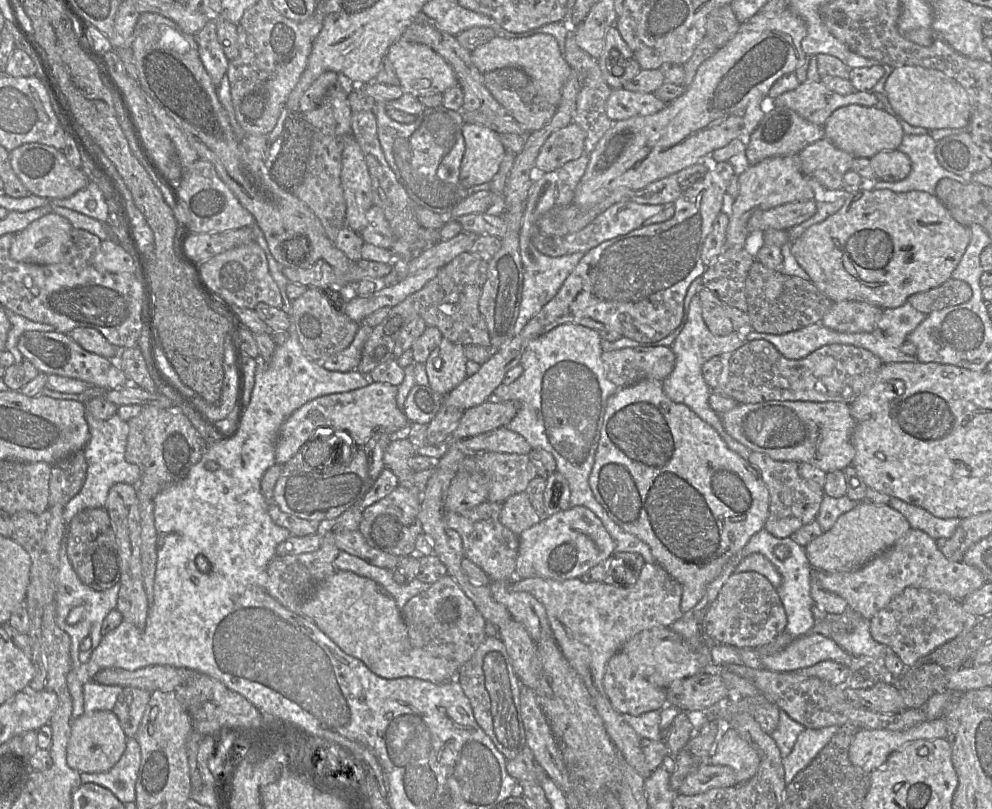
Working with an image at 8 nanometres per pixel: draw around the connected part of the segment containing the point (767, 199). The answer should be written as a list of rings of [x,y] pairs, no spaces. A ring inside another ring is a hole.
[[[799,155],[776,156],[750,165],[738,176],[739,194],[732,205],[732,215],[726,231],[725,248],[744,247],[749,232],[747,223],[751,214],[756,210],[774,208],[786,203],[800,201],[834,202],[847,199],[850,195],[844,189],[826,189],[815,179],[804,175],[800,168]]]

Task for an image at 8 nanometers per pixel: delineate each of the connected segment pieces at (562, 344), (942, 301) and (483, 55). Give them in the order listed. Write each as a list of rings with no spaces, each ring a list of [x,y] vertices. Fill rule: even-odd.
[[[683,320],[668,336],[652,343],[640,343],[623,336],[610,342],[602,339],[597,330],[582,325],[558,325],[528,344],[520,360],[523,367],[522,375],[509,385],[499,385],[489,399],[491,402],[514,401],[519,404],[517,415],[506,428],[523,436],[532,449],[543,449],[554,457],[556,471],[560,472],[569,484],[570,507],[584,506],[600,519],[615,541],[614,554],[638,553],[646,563],[653,564],[657,562],[650,547],[635,535],[624,531],[608,516],[589,485],[607,400],[619,390],[607,378],[601,356],[603,351],[612,351],[623,344],[637,347],[669,347],[682,331],[685,325],[682,322]]]
[[[951,277],[936,288],[911,295],[907,302],[928,315],[936,310],[963,304],[971,297],[972,288],[966,282]]]
[[[544,33],[519,38],[504,38],[495,35],[471,51],[471,61],[483,74],[504,67],[522,69],[531,78],[538,92],[555,106],[559,105],[562,88],[573,70],[560,51],[555,37]]]

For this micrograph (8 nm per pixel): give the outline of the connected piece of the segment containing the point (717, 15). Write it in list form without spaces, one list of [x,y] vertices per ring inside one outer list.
[[[730,4],[714,9],[707,17],[705,37],[716,46],[723,47],[738,32],[741,23]]]

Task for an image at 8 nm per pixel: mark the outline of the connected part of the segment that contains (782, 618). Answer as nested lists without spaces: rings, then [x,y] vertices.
[[[733,573],[710,605],[700,626],[706,642],[737,648],[757,648],[771,643],[785,630],[787,615],[777,589],[763,575]]]

